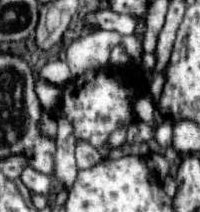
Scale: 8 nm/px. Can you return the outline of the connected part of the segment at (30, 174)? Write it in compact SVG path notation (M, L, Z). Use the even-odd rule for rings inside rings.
M26 168L26 170L22 172L22 182L30 188L30 192L36 192L36 194L44 194L44 196L48 196L48 192L50 192L50 184L52 184L52 178L46 176L46 174L36 172L34 168Z

